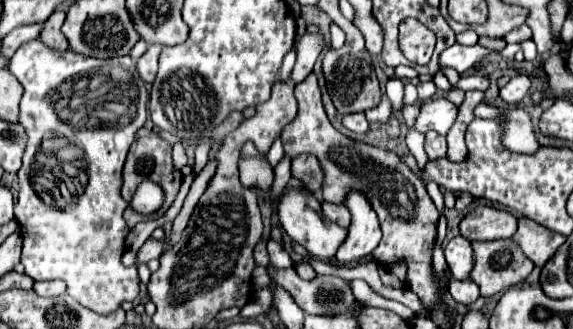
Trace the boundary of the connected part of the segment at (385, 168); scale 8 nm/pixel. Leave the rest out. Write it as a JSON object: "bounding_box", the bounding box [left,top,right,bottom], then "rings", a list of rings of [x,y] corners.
{"bounding_box":[280,74,444,308],"rings":[[[310,74],[300,86],[296,86],[294,94],[298,100],[298,116],[292,124],[286,126],[286,130],[280,136],[284,152],[290,158],[300,154],[314,154],[318,158],[324,172],[324,200],[344,204],[350,190],[358,190],[368,198],[370,206],[378,214],[382,228],[382,240],[372,252],[376,256],[376,262],[394,262],[396,258],[404,258],[408,266],[406,286],[412,292],[416,292],[428,308],[434,308],[434,304],[442,298],[444,292],[432,276],[432,248],[436,240],[436,226],[440,214],[432,198],[428,196],[424,182],[414,170],[406,166],[406,162],[396,152],[356,142],[340,134],[330,124],[324,112],[318,80],[314,74]]]}

